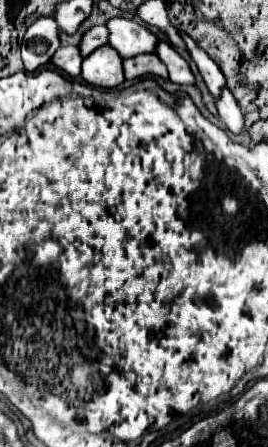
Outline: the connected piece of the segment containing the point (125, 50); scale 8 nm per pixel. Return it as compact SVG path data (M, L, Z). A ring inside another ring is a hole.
M113 17L109 23L105 23L109 29L109 45L121 55L121 57L133 57L139 53L153 53L153 43L157 43L157 37L143 25Z

